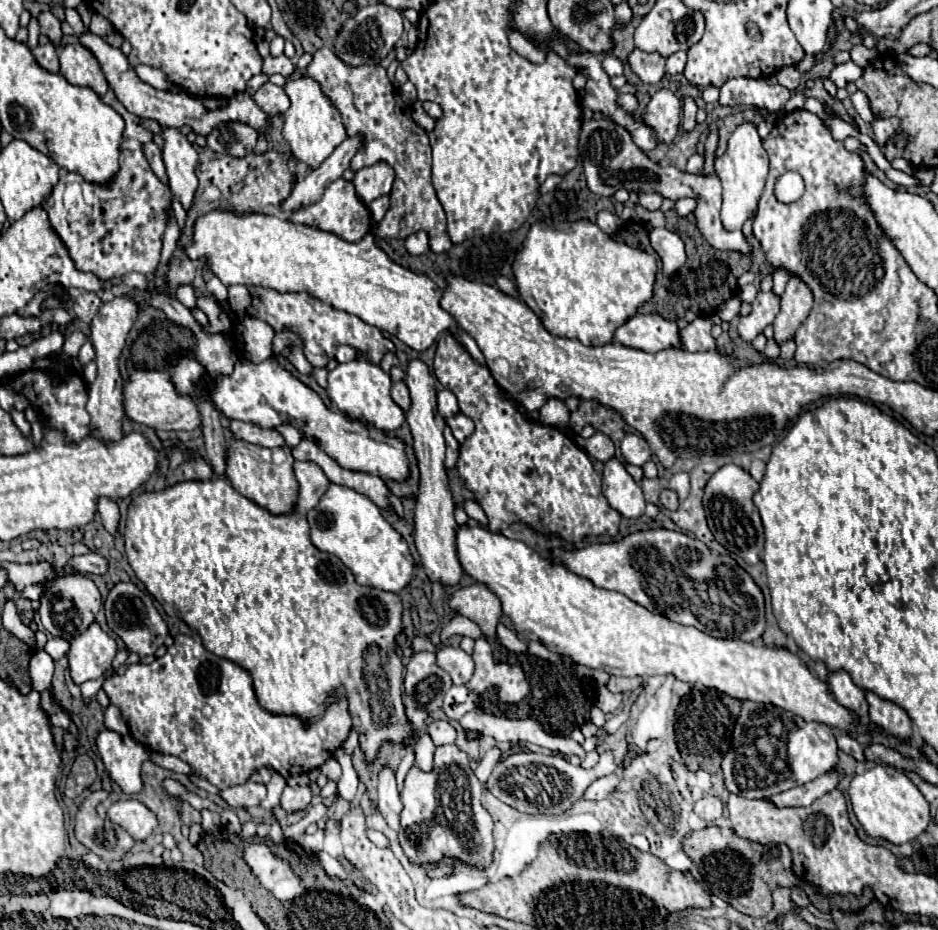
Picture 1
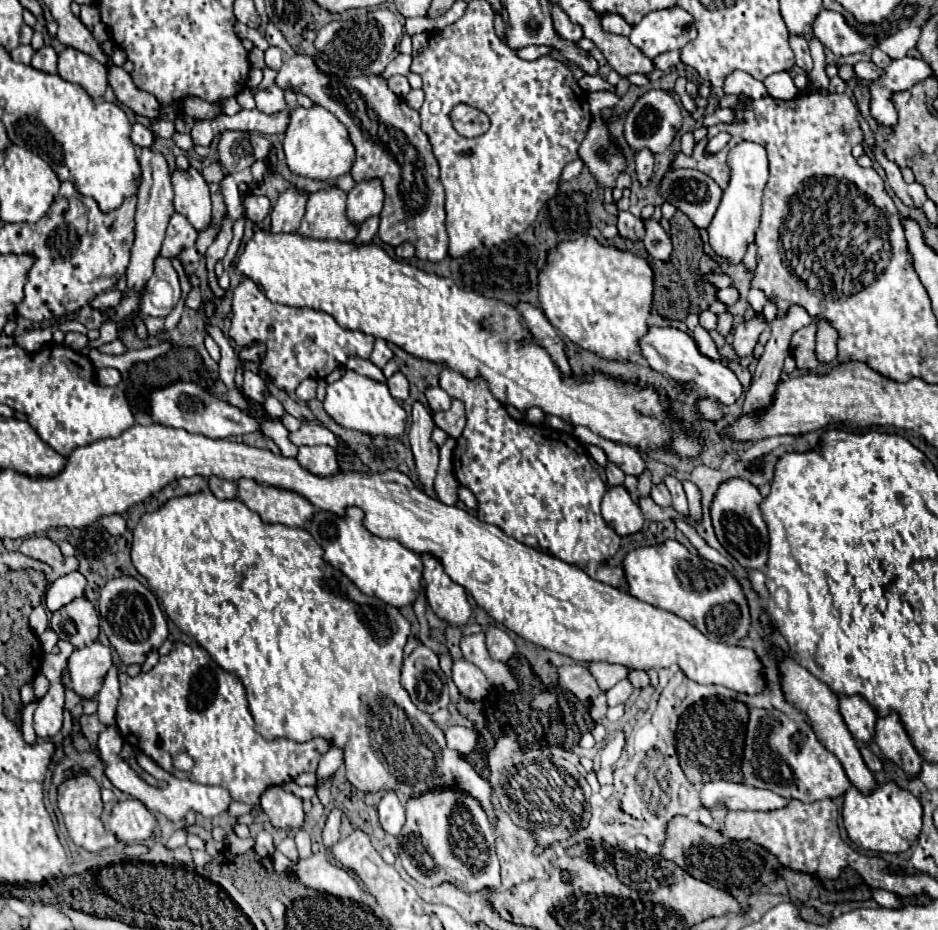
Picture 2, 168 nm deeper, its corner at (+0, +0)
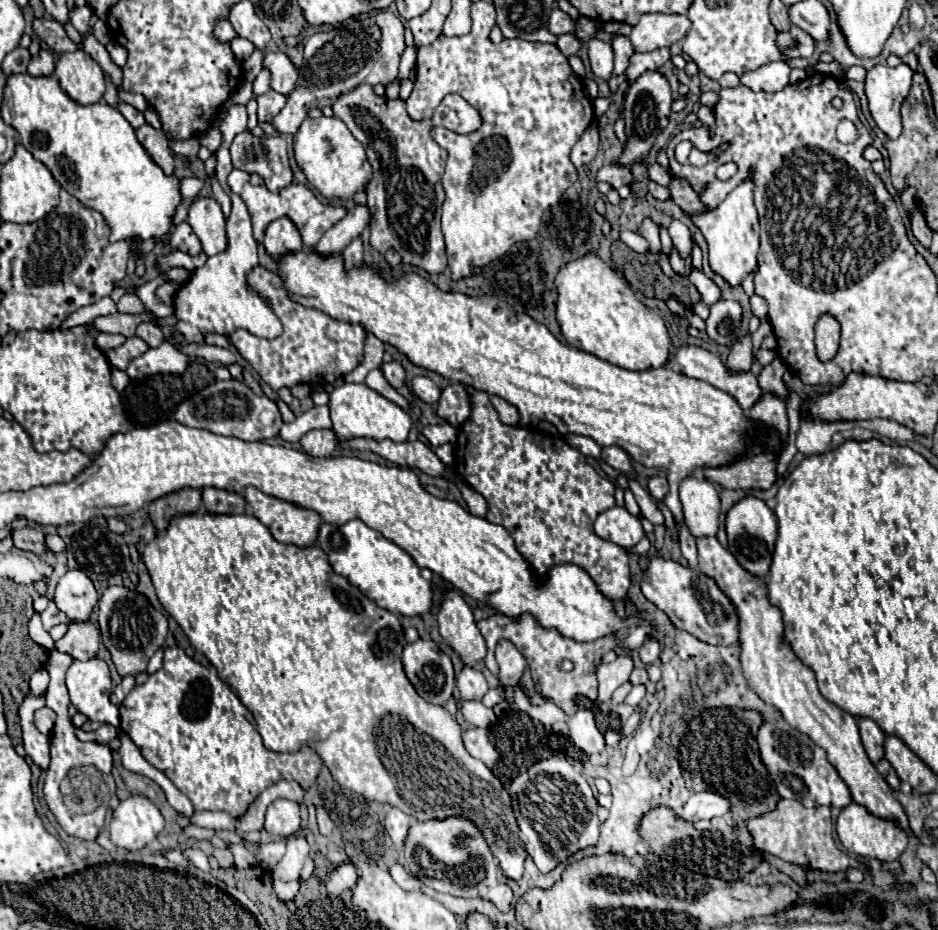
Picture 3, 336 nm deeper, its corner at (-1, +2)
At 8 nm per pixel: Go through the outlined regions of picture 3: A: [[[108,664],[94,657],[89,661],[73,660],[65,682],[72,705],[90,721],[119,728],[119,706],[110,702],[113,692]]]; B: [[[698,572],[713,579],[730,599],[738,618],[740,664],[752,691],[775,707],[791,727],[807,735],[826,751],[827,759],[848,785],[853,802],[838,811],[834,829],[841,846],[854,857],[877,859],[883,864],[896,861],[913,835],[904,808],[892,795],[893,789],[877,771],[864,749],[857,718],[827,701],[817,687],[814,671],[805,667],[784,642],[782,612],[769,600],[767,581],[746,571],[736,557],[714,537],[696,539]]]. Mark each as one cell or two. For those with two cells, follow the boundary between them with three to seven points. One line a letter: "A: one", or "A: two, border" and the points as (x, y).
A: one
B: two, border (853, 802), (857, 802), (874, 816), (883, 818), (886, 821), (892, 821), (908, 838)

